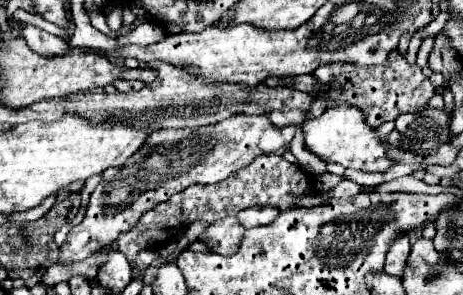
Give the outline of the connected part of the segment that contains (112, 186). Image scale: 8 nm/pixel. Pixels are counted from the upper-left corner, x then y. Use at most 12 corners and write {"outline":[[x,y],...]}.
{"outline":[[267,114],[151,134],[103,172],[57,264],[75,264],[191,184],[223,182],[295,130]]}

